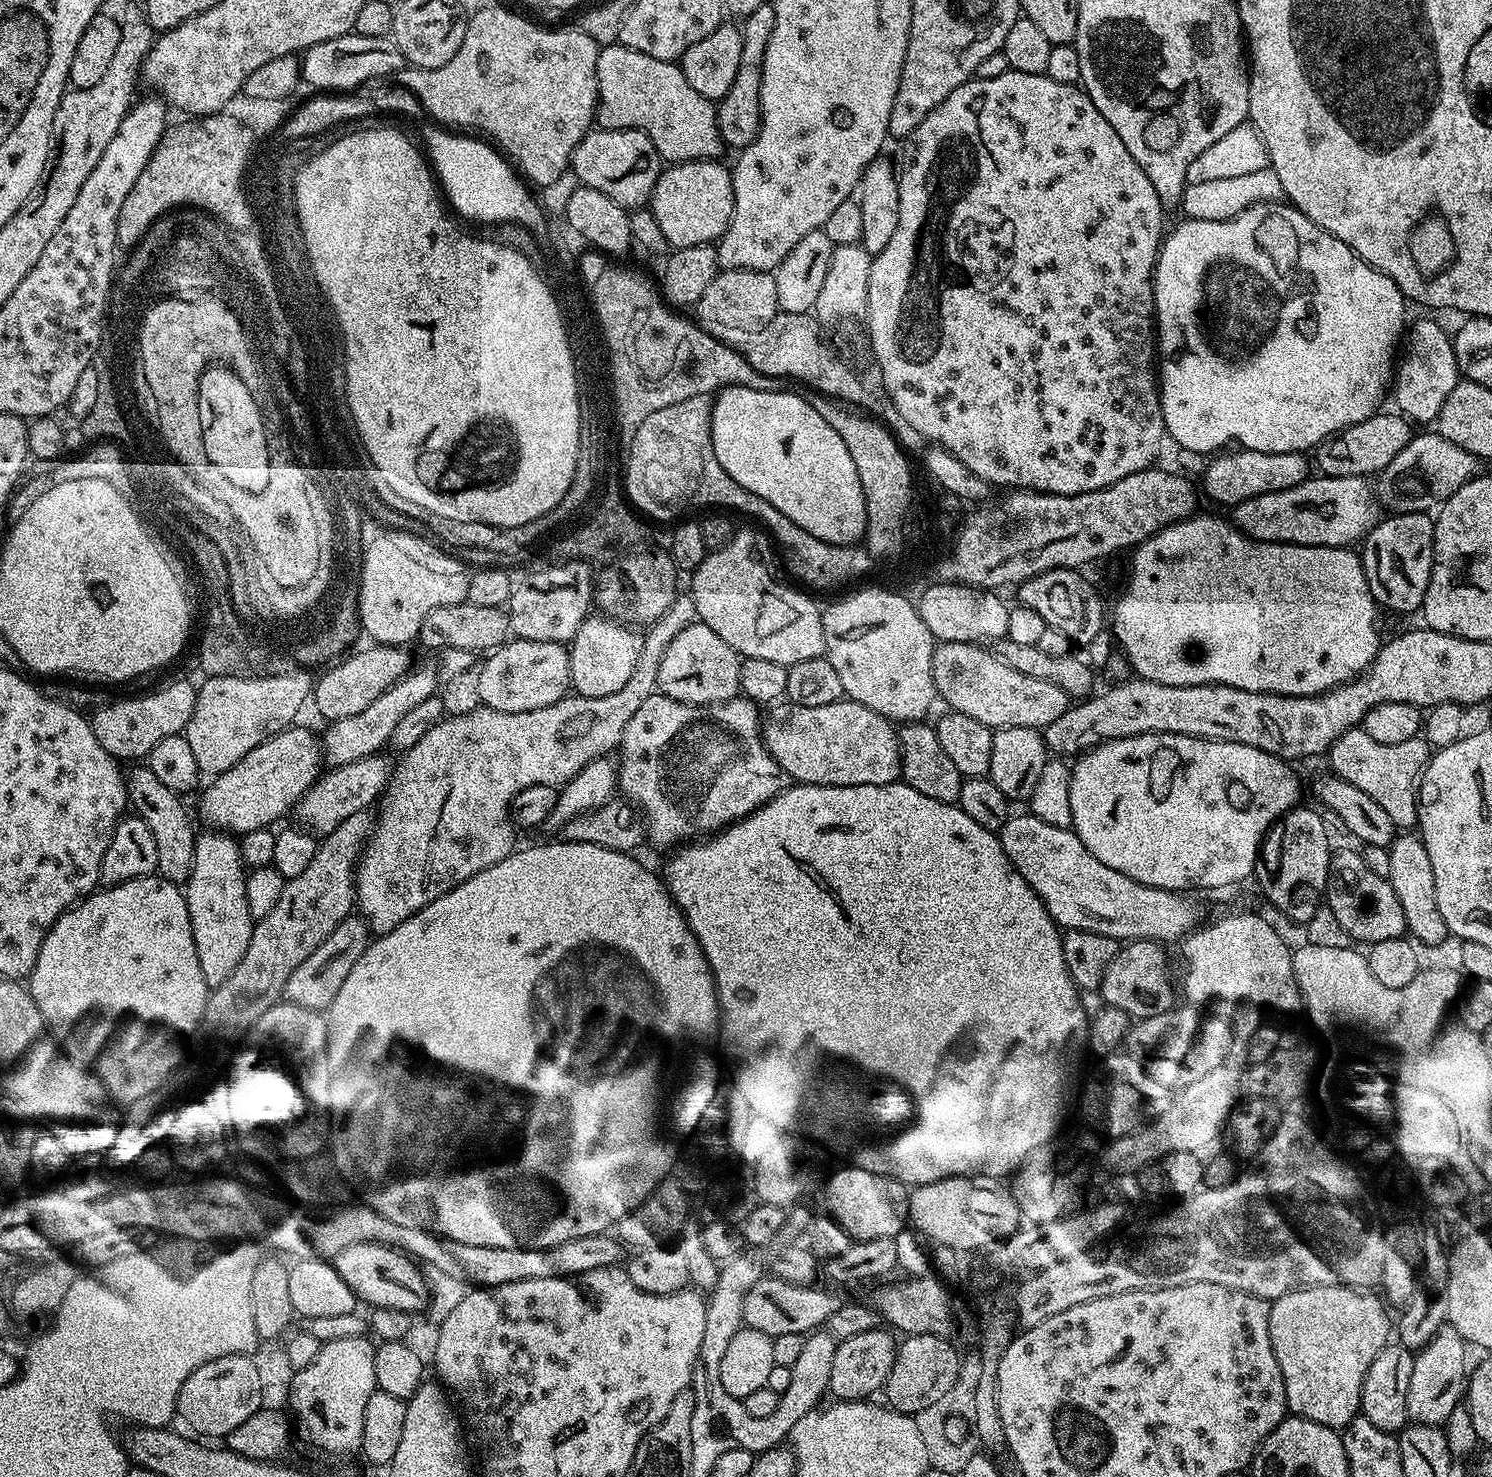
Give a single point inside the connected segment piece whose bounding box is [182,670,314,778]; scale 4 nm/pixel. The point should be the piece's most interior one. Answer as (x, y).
(232, 715)

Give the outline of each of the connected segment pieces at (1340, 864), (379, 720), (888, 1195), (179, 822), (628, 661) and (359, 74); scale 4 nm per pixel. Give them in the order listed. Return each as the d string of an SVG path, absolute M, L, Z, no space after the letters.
M1352 848L1333 851L1326 889L1326 908L1332 911L1333 918L1340 923L1346 935L1365 940L1368 946L1386 942L1386 938L1404 936L1408 931L1406 914L1402 914L1398 894L1394 894L1387 880L1378 878L1378 874L1366 866L1363 855Z
M420 668L409 671L400 677L395 684L383 692L362 714L350 714L350 718L331 721L327 725L324 736L322 732L322 756L325 761L329 760L329 765L349 764L355 760L361 760L367 756L377 755L387 745L390 734L394 734L394 726L406 718L409 710L414 710L414 706L419 706L421 702L426 702L426 698L437 695L440 684L440 676L432 668Z
M855 1166L840 1168L823 1185L824 1200L828 1203L827 1215L846 1230L853 1241L870 1240L872 1238L894 1238L905 1231L909 1223L908 1193L909 1185L903 1184L882 1174L874 1174L870 1170L862 1170Z
M136 766L126 776L128 785L128 802L131 811L140 816L150 826L150 834L154 834L154 846L158 846L158 866L156 872L162 879L171 884L183 885L192 872L194 862L194 846L198 835L197 829L192 829L192 816L183 804L181 797L170 786L162 786L158 778L154 778L147 766Z
M604 614L598 615L589 615L582 622L568 648L572 688L578 696L602 698L606 694L618 694L618 690L630 682L630 674L634 674L634 666L638 666L642 654L644 637L635 627L619 619L610 620L614 618Z
M355 34L339 36L330 42L315 44L309 48L302 56L302 80L306 85L313 84L316 90L356 90L359 84L364 84L367 80L376 80L379 76L388 76L399 73L405 67L406 61L398 46L392 38L383 36L382 38L362 38Z

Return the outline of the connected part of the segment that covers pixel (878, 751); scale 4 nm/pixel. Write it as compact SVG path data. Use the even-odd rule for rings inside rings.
M847 698L822 706L780 702L769 712L772 713L769 716L767 713L762 720L762 739L785 777L801 784L822 786L882 786L901 779L900 738L893 721L882 714Z

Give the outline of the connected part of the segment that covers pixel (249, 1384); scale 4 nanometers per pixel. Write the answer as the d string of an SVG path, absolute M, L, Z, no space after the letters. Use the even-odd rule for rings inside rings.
M223 1356L206 1362L182 1382L180 1397L176 1403L179 1419L184 1419L193 1433L227 1438L246 1418L259 1412L264 1400L264 1384L252 1356Z

